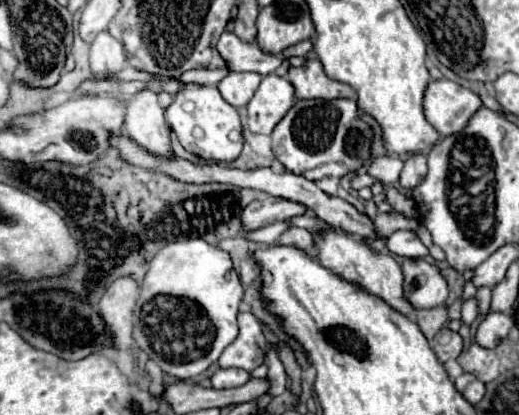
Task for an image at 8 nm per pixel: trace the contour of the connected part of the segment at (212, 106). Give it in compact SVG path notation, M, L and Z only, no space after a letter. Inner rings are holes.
M187 84L183 90L179 90L173 104L165 110L165 118L177 134L183 148L207 162L231 164L243 150L245 138L239 112L223 100L215 86Z

